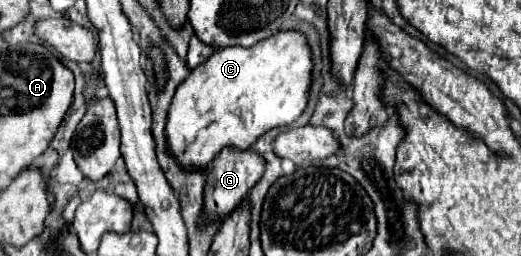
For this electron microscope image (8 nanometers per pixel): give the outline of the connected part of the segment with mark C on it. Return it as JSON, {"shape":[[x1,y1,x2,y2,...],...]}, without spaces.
{"shape":[[278,32,272,38,266,38,252,48,232,46,216,50,204,64,190,70,186,80,176,88,176,96,168,108,166,120,166,154,174,156,176,164,184,170,206,170,218,152,226,146,236,150,248,150,264,132,276,126,292,124,308,102,310,88,310,48,306,38,296,32]]}

